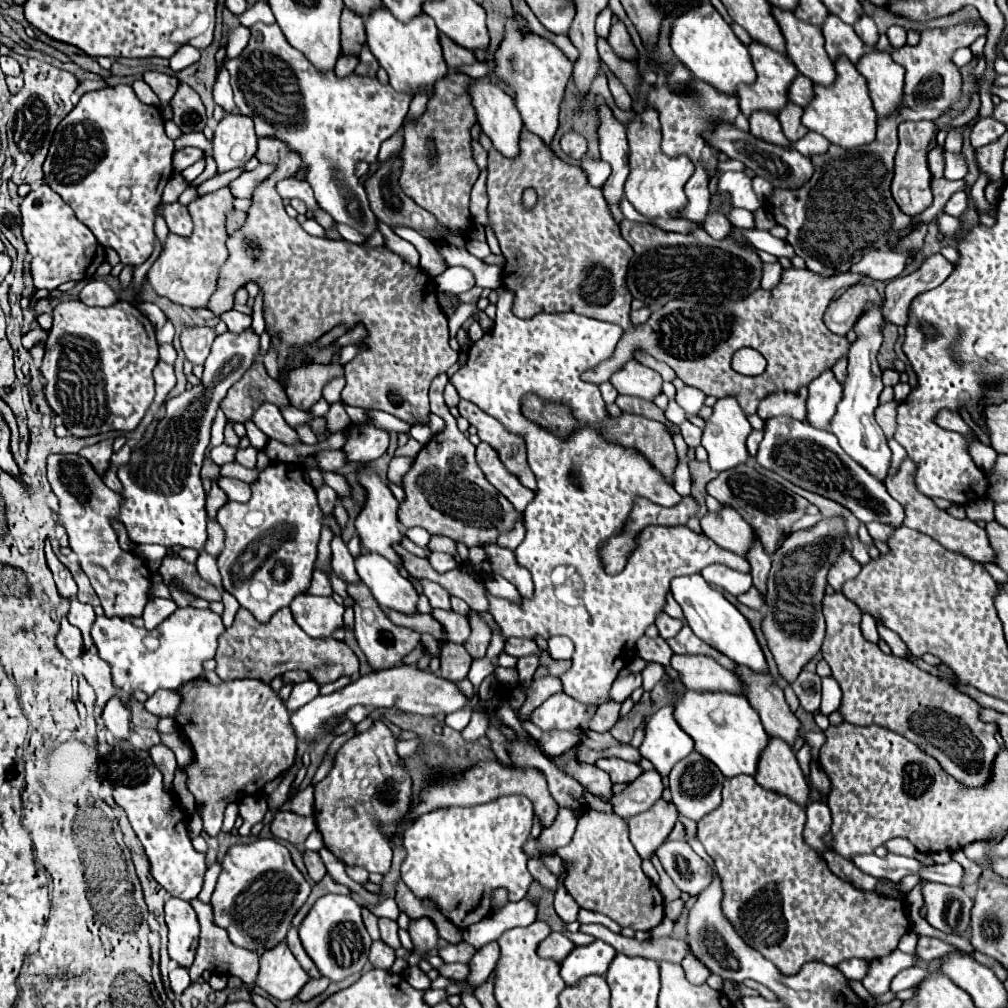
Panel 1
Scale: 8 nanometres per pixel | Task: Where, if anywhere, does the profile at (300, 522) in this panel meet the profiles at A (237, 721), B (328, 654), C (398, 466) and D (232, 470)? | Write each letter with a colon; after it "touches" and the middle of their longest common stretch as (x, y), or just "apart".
A: apart
B: touches (257, 619)
C: apart
D: touches (260, 472)

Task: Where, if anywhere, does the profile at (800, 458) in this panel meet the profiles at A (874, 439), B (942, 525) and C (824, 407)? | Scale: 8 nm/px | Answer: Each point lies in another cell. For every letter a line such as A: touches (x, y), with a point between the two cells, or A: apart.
A: touches (853, 459)
B: touches (897, 500)
C: touches (817, 427)

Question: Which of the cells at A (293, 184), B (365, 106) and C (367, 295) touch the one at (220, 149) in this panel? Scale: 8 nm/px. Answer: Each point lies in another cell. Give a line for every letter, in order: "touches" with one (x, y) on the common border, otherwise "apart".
A: apart
B: touches (252, 121)
C: touches (257, 147)

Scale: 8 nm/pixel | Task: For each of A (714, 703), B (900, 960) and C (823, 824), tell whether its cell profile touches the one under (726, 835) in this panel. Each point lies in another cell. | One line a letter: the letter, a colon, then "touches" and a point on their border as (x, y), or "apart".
A: touches (739, 775)
B: touches (884, 956)
C: touches (803, 834)

